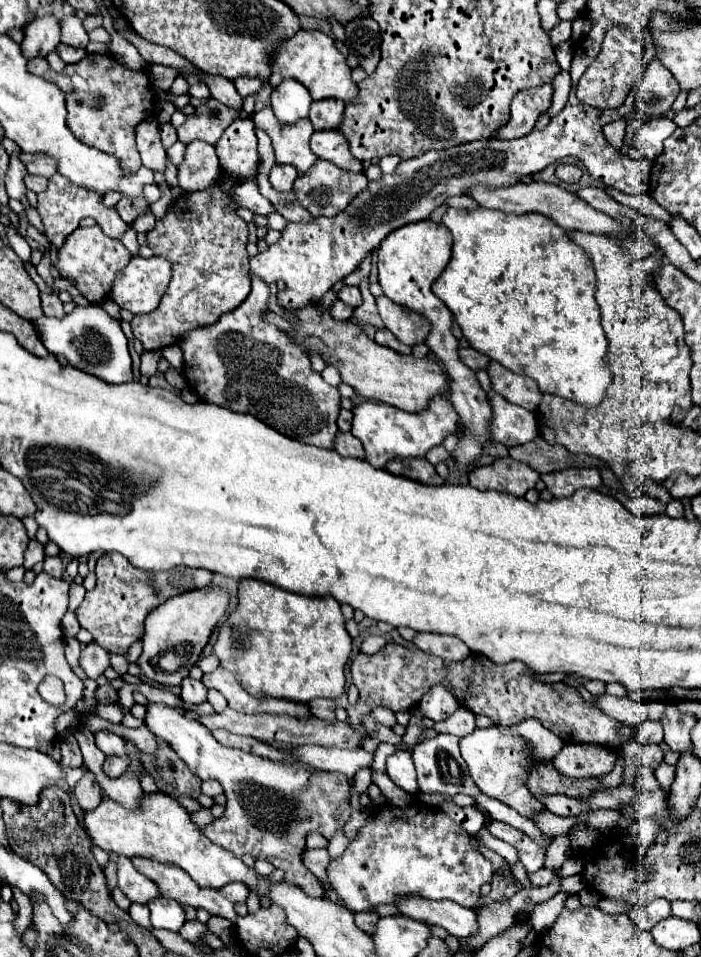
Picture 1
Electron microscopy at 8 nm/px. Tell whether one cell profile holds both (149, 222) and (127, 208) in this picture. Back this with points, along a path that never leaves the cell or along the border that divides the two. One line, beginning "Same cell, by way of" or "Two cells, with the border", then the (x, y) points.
Two cells, with the border (130, 226), (133, 224), (133, 221), (136, 221), (138, 218), (141, 218), (143, 215), (145, 215), (145, 213), (147, 213), (148, 210), (150, 210)

